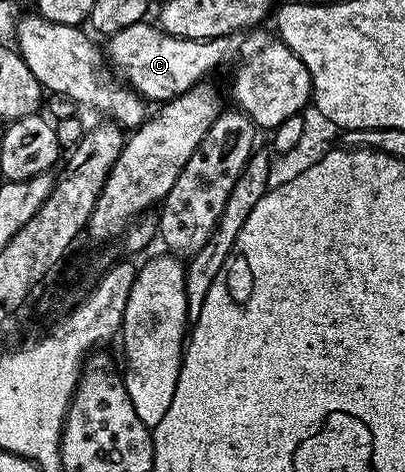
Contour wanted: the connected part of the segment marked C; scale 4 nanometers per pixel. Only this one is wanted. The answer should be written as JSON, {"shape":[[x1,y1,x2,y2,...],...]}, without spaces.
{"shape":[[144,21,139,24,131,24,112,34,108,38,107,51,105,55,109,64,123,77,121,78,134,93,150,102,164,103,178,97,180,93,186,93,191,87,202,84,206,80,205,73,220,67,224,61,229,61,236,55,241,62,237,65,237,70,233,73,233,101,232,103,238,110,241,110,253,121,258,130,272,131,283,123,283,119,291,119,302,112,301,108,310,104,313,96,311,87,311,75,299,59,285,46,285,42,278,39,272,32,257,33,261,31,249,31,240,38,241,42,237,45,238,38,230,35,227,37,212,37,210,41,192,41,182,37,172,37,170,33,164,33,156,24]]}

